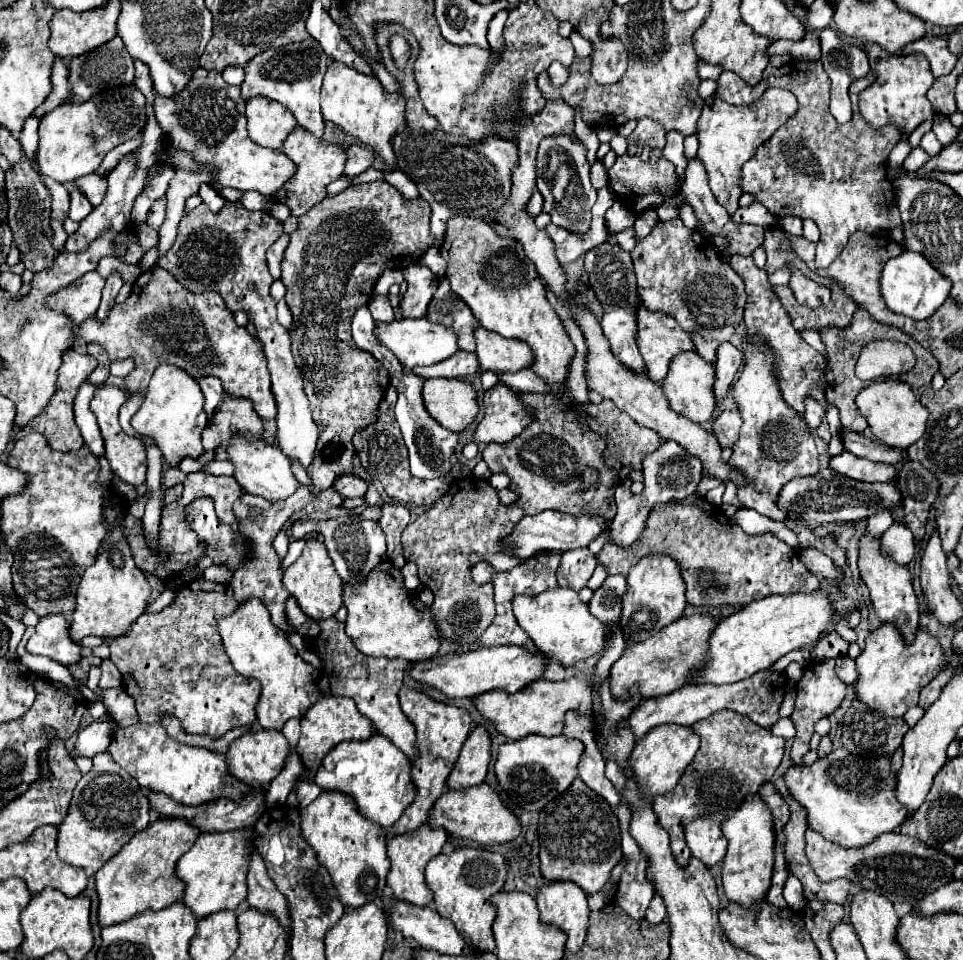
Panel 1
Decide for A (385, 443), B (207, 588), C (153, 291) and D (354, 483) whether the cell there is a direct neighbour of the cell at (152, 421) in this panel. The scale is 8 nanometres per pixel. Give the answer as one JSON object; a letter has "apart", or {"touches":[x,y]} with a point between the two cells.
{"A":"apart","B":"apart","C":{"touches":[174,366]},"D":"apart"}

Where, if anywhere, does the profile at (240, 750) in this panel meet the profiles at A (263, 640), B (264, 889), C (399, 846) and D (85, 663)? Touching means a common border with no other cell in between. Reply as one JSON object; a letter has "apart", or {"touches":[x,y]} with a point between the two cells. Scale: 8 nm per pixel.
{"A":{"touches":[267,728]},"B":"apart","C":"apart","D":"apart"}

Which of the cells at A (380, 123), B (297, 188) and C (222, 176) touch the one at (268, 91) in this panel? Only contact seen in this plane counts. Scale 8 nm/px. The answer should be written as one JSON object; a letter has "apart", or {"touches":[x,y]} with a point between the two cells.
{"A":{"touches":[319,94]},"B":{"touches":[310,132]},"C":{"touches":[240,94]}}

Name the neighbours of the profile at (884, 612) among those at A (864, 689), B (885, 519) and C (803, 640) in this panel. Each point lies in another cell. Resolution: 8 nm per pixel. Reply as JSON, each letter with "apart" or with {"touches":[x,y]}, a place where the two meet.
{"A":{"touches":[900,631]},"B":{"touches":[872,534]},"C":"apart"}

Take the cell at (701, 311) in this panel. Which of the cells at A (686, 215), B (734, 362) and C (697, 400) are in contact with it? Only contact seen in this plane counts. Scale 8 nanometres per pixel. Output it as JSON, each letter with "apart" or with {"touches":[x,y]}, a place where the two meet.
{"A":{"touches":[685,224]},"B":{"touches":[717,350]},"C":{"touches":[704,358]}}

